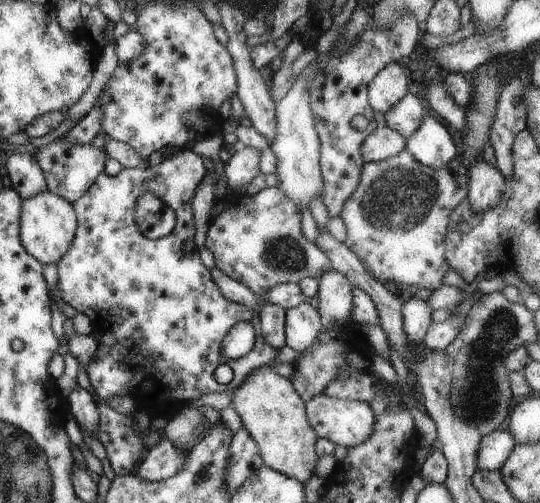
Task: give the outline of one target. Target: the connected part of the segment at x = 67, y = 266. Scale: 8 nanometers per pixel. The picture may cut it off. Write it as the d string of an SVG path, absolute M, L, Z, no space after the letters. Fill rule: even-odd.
M182 148L176 150L176 153L168 159L158 159L154 160L149 166L144 166L142 168L136 167L133 169L122 169L115 176L108 176L104 174L103 170L98 173L94 182L88 187L88 190L82 196L71 203L72 208L74 209L76 218L77 218L77 227L75 230L75 235L71 240L68 250L61 256L60 260L57 260L57 274L58 274L58 290L60 291L60 296L63 299L64 303L69 304L74 310L77 310L78 313L85 314L91 320L91 326L95 328L98 332L105 333L110 332L112 336L116 339L116 344L109 348L105 345L100 345L93 352L93 356L88 364L87 376L89 378L89 383L94 389L94 394L98 396L96 399L100 402L96 403L99 419L98 419L98 432L97 440L102 444L104 450L107 454L107 459L109 465L111 466L115 476L124 476L135 474L134 469L138 466L142 450L149 450L149 448L155 444L156 441L164 437L164 431L162 429L151 430L151 426L146 430L146 436L144 438L139 438L136 435L136 431L133 429L132 425L134 420L134 413L139 411L141 408L148 410L150 413L150 420L155 416L175 416L180 408L184 408L184 403L188 400L194 400L200 398L202 394L208 394L209 392L224 392L225 390L232 391L235 389L241 382L242 379L256 367L266 367L274 360L278 350L276 350L271 344L268 344L263 339L263 334L260 328L259 314L256 311L250 310L241 304L236 304L232 301L227 301L224 296L219 293L218 287L213 283L212 277L210 276L210 271L205 269L204 266L200 263L198 258L198 248L191 244L192 236L194 233L194 219L192 219L192 212L190 211L190 201L192 198L192 193L202 180L203 176L206 175L207 170L204 169L204 164L202 164L199 156L191 151L190 148ZM145 192L152 193L155 197L158 197L167 207L170 207L172 211L175 212L175 225L174 228L171 228L171 231L159 239L147 239L142 233L139 232L136 223L134 222L134 208L135 200L138 196L142 195ZM244 321L249 322L253 326L253 331L255 332L255 341L252 345L252 348L245 352L242 356L239 356L235 359L227 359L220 354L220 341L224 338L226 332L231 326L234 326L237 322ZM218 364L228 364L233 372L232 380L225 385L221 385L214 379L214 369ZM116 395L130 395L136 402L136 410L129 416L118 414L114 411L113 407L113 398Z

